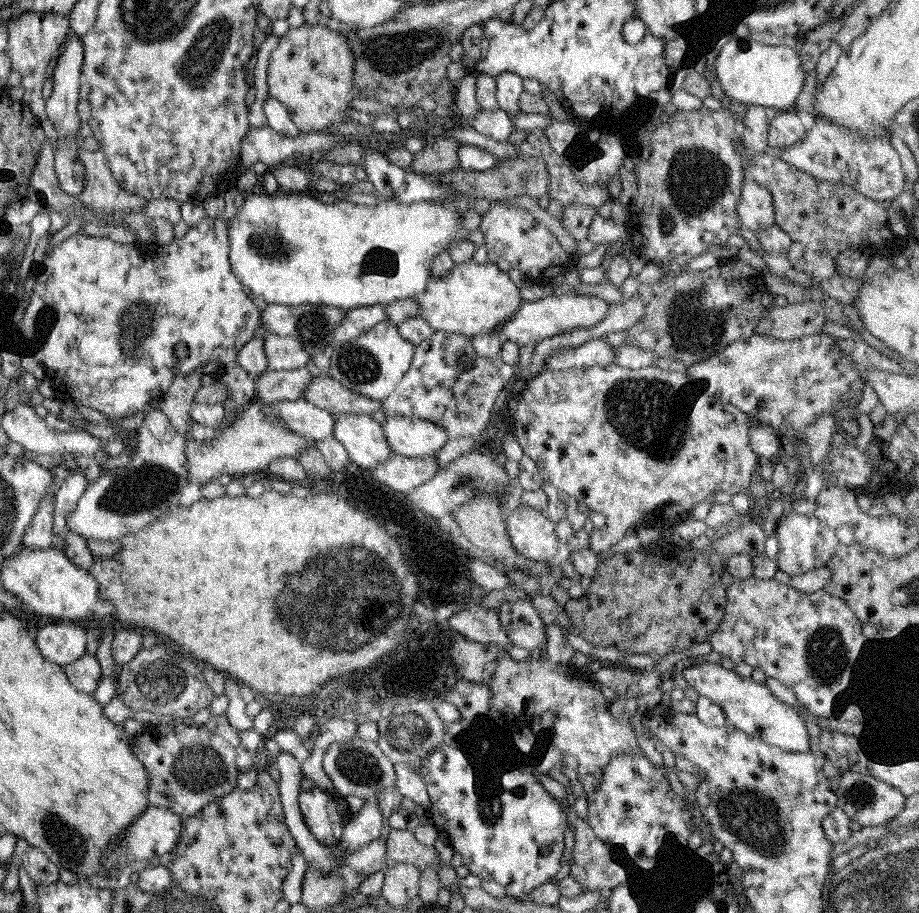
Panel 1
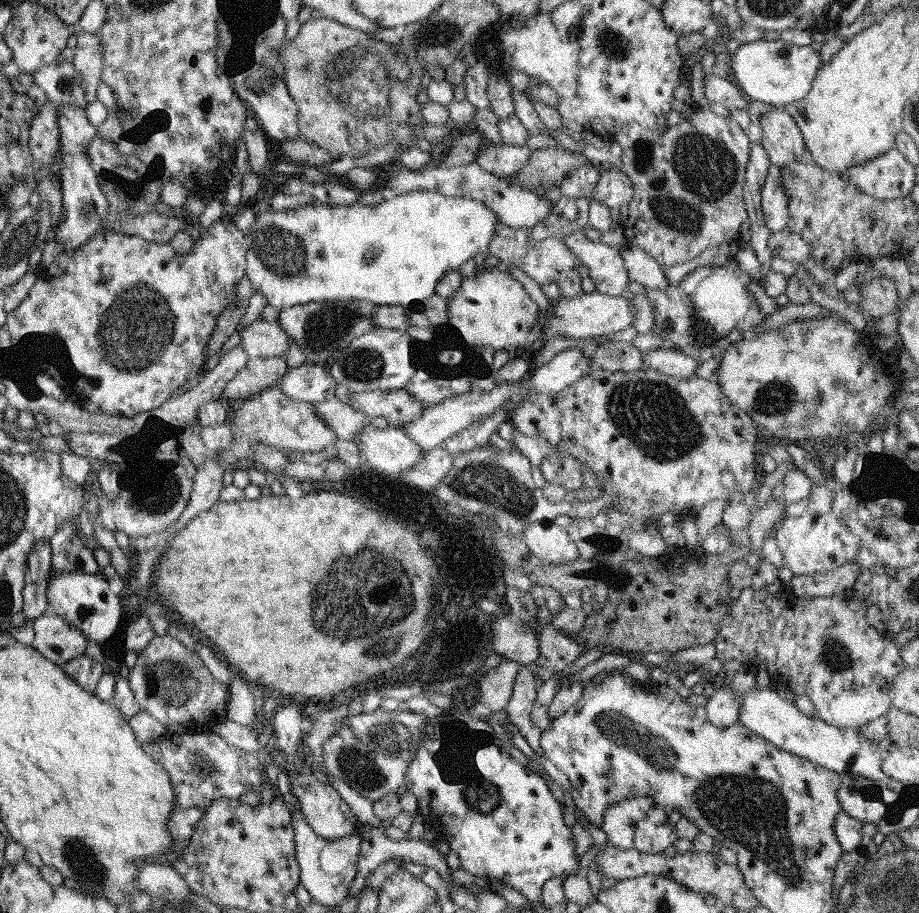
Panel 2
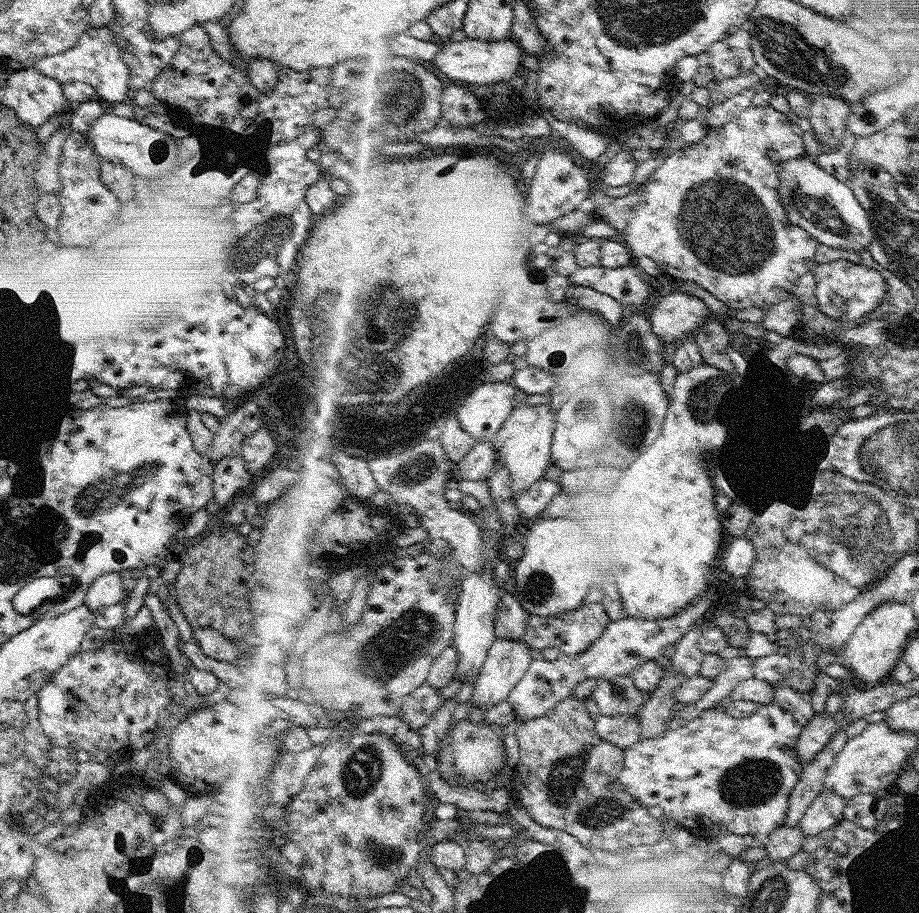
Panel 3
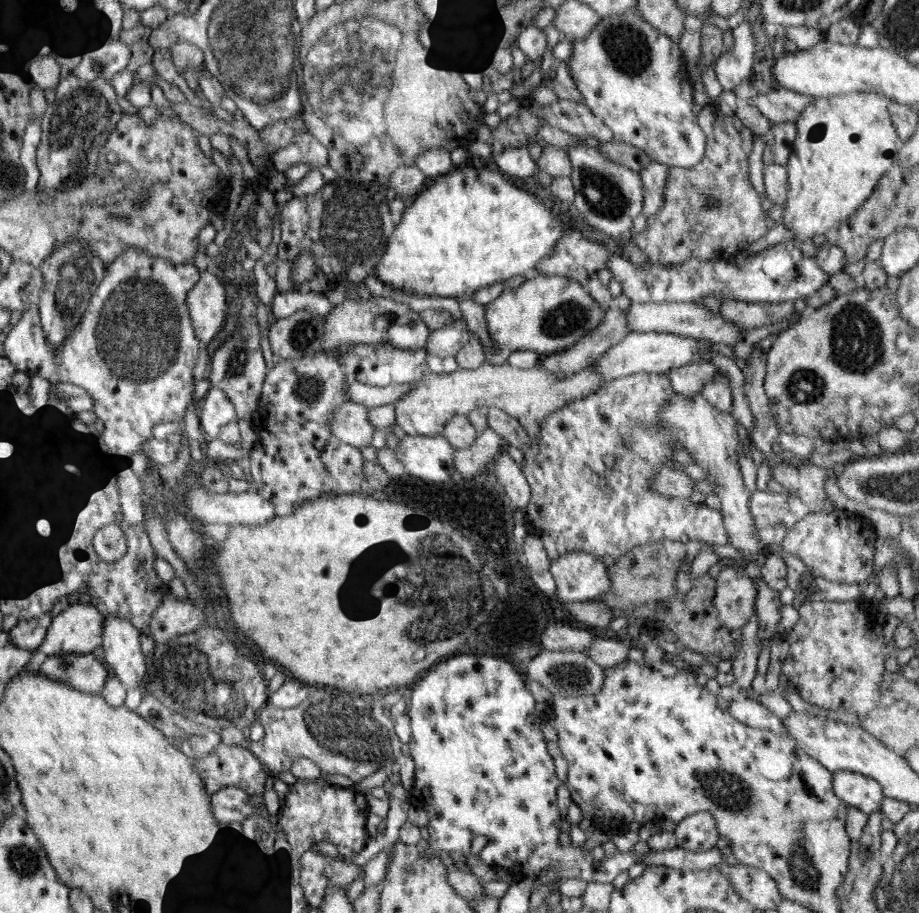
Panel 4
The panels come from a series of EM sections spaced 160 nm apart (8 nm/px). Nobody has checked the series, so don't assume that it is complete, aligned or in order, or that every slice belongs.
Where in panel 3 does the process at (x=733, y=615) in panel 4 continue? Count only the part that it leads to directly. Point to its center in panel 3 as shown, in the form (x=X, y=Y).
(x=216, y=646)

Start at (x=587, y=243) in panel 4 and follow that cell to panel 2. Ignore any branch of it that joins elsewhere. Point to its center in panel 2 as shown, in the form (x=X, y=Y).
(x=550, y=261)

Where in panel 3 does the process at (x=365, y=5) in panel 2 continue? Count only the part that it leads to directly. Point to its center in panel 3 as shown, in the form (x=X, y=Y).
(x=873, y=648)

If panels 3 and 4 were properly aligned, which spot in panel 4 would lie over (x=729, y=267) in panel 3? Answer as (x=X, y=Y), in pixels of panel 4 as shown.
(x=171, y=306)

